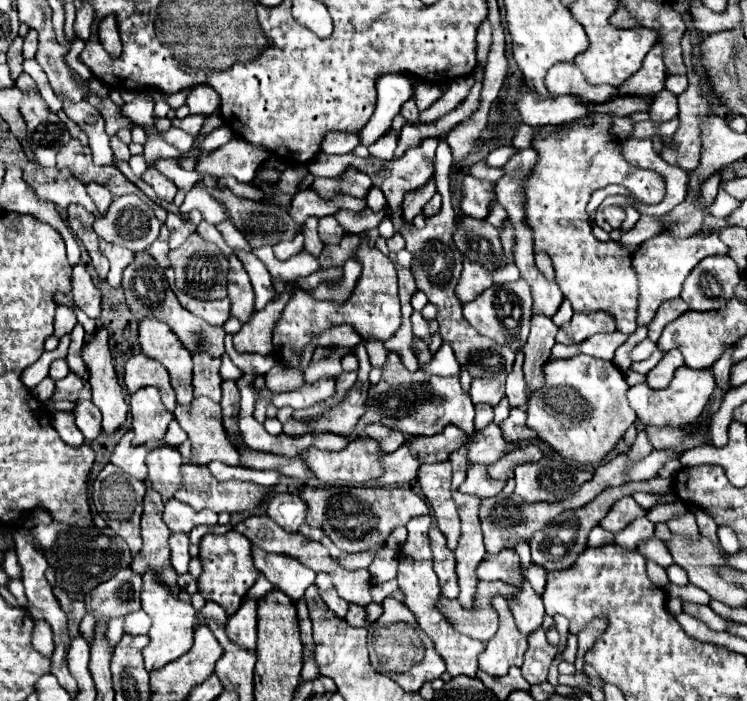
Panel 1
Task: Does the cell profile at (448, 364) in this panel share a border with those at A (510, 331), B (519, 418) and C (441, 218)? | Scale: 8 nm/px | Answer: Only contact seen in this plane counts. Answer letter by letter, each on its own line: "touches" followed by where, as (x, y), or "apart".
A: apart
B: apart
C: touches (453, 352)

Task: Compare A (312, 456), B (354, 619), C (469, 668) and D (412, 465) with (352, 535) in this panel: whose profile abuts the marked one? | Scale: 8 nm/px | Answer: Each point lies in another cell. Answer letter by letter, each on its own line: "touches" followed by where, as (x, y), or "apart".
A: touches (342, 486)
B: apart
C: touches (417, 516)
D: touches (391, 485)

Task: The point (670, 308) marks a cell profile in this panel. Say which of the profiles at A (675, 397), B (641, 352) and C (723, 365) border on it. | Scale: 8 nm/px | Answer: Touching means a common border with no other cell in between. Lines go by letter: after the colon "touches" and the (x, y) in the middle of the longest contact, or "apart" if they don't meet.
A: apart
B: touches (650, 341)
C: apart

